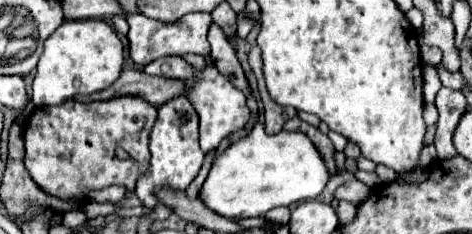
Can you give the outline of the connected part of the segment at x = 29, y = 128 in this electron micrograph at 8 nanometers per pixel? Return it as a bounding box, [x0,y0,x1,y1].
[23,96,157,202]

